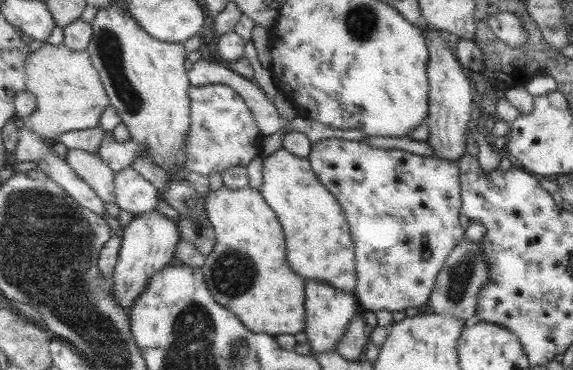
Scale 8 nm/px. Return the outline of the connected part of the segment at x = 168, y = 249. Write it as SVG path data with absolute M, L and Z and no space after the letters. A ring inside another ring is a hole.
M156 211L141 214L124 229L119 260L112 278L115 280L115 297L128 312L137 297L147 290L152 278L172 261L181 239L179 224Z

